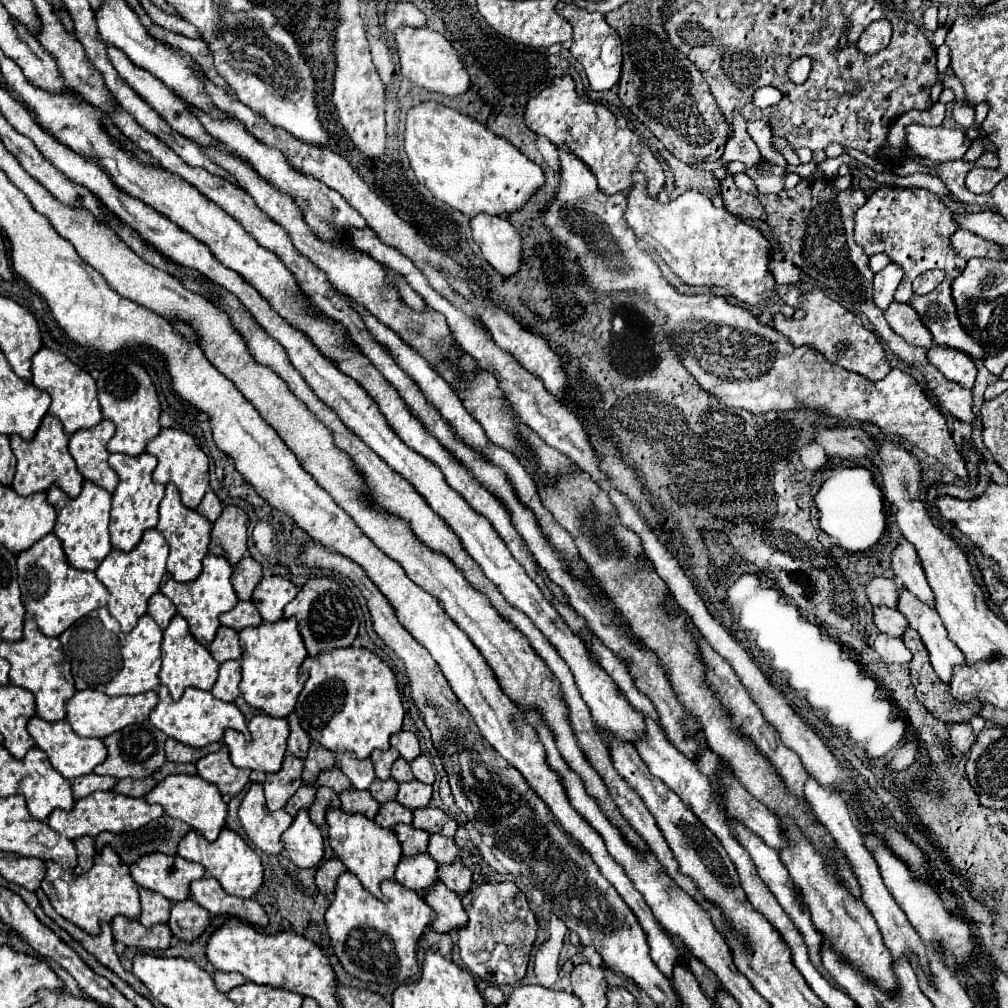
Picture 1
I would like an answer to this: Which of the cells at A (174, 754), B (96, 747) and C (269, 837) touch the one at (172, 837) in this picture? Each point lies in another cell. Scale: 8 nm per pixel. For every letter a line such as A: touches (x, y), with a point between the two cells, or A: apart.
A: apart
B: apart
C: apart

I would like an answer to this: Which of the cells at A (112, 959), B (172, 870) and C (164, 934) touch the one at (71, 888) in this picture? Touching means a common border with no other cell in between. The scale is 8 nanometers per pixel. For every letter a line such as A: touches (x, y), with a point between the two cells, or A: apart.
A: touches (91, 933)
B: touches (132, 877)
C: touches (124, 917)

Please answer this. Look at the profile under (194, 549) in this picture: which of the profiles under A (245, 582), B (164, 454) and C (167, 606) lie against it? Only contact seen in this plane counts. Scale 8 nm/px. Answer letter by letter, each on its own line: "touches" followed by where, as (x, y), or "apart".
A: apart
B: touches (180, 496)
C: apart

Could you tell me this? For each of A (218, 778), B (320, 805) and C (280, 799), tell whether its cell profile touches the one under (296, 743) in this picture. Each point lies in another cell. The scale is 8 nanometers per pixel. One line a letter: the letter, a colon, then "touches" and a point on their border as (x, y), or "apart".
A: apart
B: apart
C: touches (295, 757)

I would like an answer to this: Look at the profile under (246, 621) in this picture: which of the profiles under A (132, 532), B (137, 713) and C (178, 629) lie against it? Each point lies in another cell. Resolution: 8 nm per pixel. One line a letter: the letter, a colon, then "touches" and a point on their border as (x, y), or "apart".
A: apart
B: apart
C: apart

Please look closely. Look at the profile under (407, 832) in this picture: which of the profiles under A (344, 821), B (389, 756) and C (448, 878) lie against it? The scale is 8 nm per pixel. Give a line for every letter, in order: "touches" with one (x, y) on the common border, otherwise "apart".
A: touches (399, 842)
B: apart
C: apart

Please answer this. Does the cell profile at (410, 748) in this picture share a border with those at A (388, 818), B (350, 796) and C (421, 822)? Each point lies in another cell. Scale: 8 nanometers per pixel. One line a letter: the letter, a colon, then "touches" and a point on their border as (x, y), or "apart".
A: apart
B: apart
C: apart

